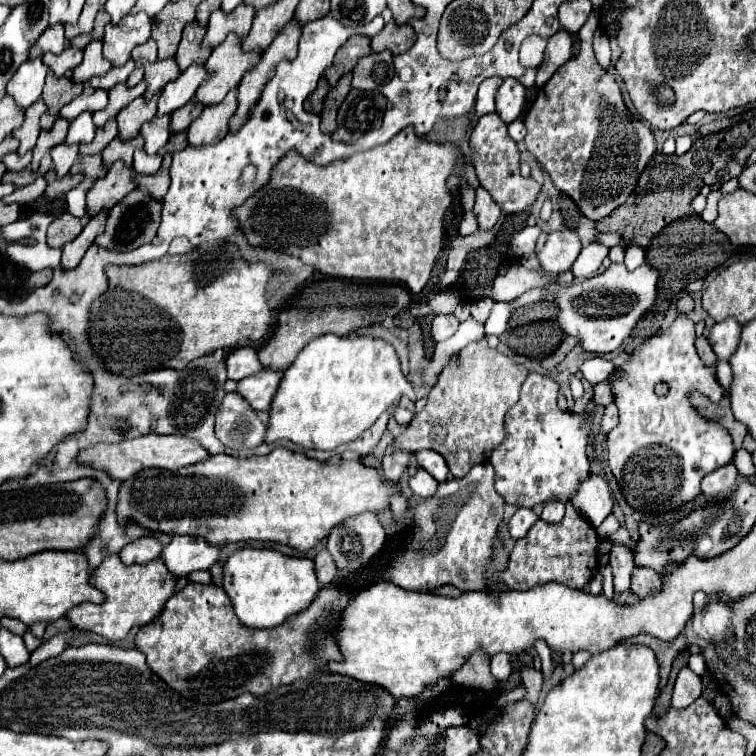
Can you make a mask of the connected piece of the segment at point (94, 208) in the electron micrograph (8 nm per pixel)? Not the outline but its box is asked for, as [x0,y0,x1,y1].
[82,161,136,223]

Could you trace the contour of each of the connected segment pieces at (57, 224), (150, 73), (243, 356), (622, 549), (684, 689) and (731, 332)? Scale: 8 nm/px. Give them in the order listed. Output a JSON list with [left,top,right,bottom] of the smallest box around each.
[[46,213,84,247],[144,59,180,95],[226,347,262,379],[610,543,634,593],[672,667,702,709],[708,317,742,361]]

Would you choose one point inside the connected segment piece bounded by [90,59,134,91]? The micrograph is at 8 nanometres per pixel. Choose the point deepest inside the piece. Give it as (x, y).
(116, 75)

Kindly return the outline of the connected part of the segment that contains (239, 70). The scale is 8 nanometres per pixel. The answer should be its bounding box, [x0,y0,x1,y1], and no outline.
[194,35,258,107]

